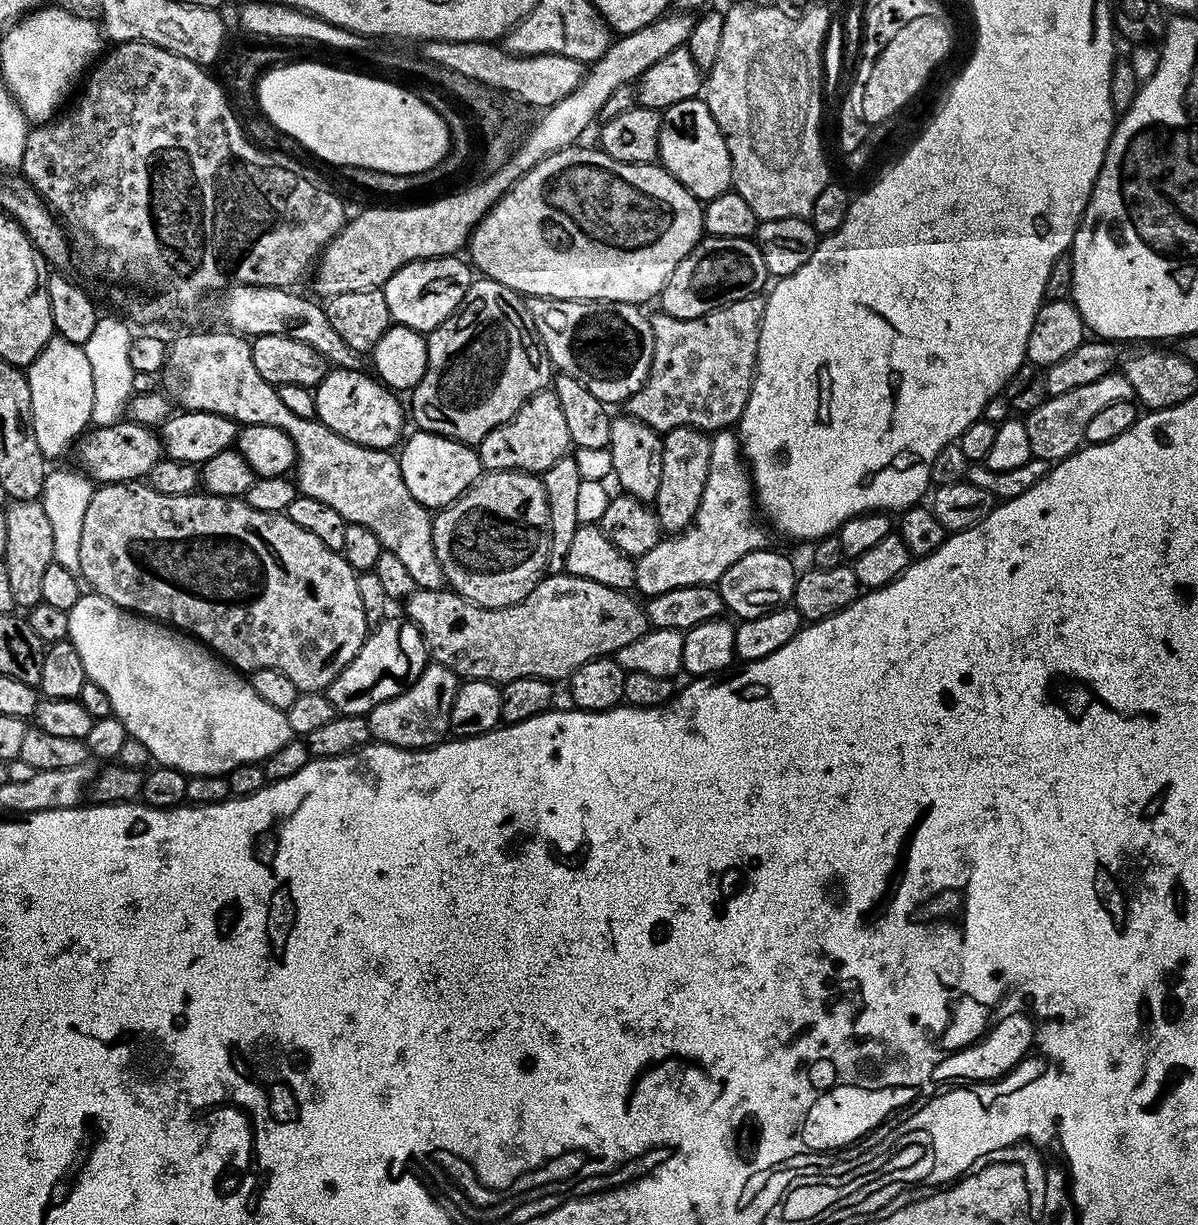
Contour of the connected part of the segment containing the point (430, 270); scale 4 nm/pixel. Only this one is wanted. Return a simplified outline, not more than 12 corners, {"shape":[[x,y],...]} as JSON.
{"shape":[[456,256],[415,260],[382,289],[393,321],[435,330],[473,269]]}

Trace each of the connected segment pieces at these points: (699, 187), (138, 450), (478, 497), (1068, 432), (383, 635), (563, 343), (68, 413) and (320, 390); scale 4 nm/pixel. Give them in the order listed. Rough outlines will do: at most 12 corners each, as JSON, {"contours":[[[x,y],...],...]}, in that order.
{"contours":[[[703,98],[663,109],[659,163],[701,202],[732,188]],[[121,419],[79,441],[97,485],[143,481],[162,458],[153,429]],[[488,472],[432,521],[445,585],[483,608],[545,575],[543,479]],[[1123,374],[1049,396],[1024,425],[1037,460],[1059,462],[1085,443],[1110,402],[1132,400]],[[389,615],[326,695],[367,716],[430,663],[418,626]],[[526,300],[546,354],[605,406],[652,369],[635,304]],[[53,335],[26,371],[38,446],[73,447],[92,424],[94,374]],[[333,367],[315,419],[367,448],[392,450],[406,408],[364,370]]]}

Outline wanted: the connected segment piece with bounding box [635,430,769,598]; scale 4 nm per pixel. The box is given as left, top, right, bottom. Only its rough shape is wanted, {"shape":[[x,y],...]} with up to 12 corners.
{"shape":[[732,430],[712,436],[689,528],[638,557],[635,591],[719,585],[769,547]]}

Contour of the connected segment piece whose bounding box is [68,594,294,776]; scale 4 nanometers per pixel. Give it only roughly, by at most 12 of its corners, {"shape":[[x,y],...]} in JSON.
{"shape":[[81,594],[112,715],[188,776],[259,765],[286,713],[207,644]]}

